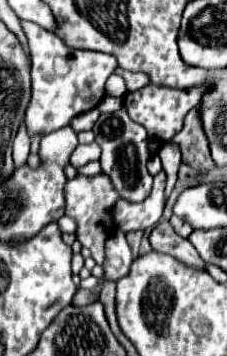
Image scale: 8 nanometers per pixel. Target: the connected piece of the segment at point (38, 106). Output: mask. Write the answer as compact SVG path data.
M20 19L20 25L26 33L32 57L32 99L26 109L26 129L30 137L42 137L66 127L76 115L96 107L104 97L104 83L118 63L106 53L72 49L54 31L48 31L32 21Z

